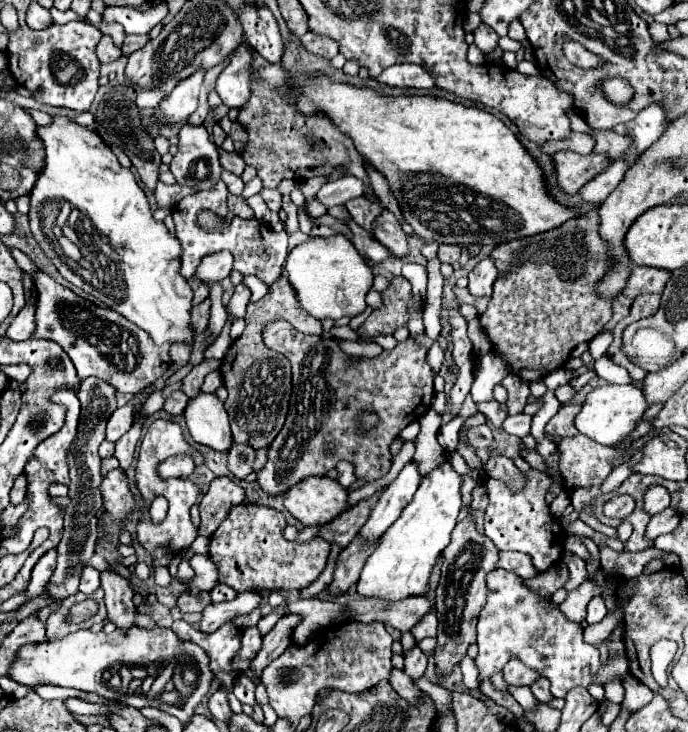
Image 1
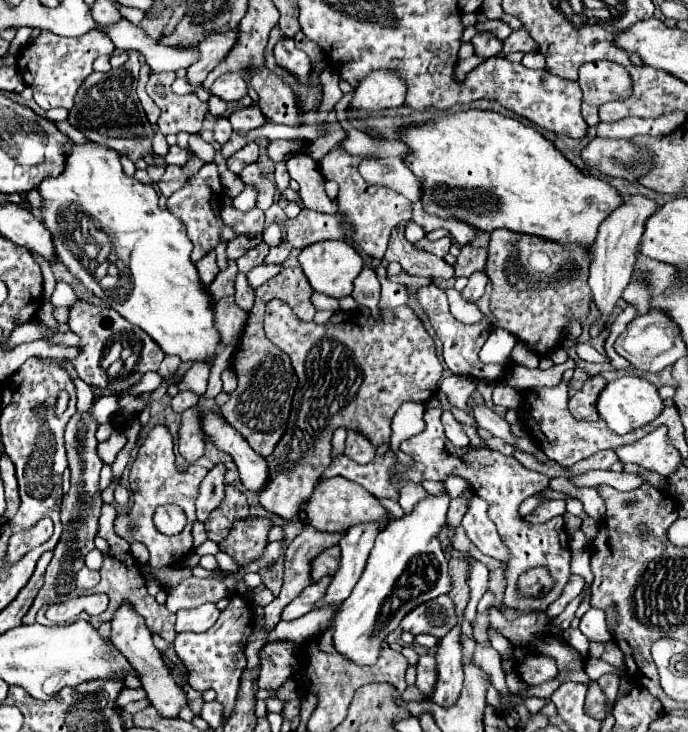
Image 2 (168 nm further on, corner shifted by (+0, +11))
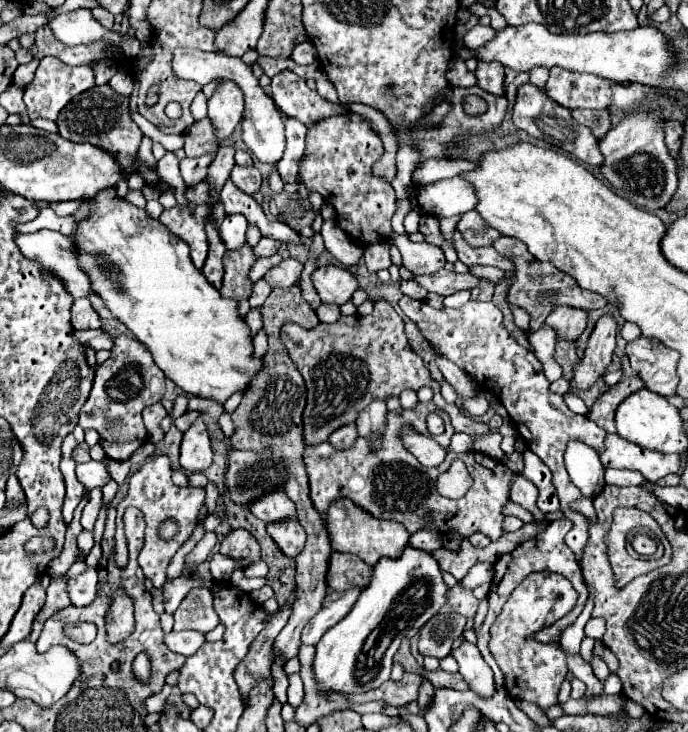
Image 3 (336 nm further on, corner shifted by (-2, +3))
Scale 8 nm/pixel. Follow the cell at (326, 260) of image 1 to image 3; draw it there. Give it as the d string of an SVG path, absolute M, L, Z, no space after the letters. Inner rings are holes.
M320 265L312 273L312 283L324 303L342 305L352 299L352 293L358 289L354 273L342 265Z

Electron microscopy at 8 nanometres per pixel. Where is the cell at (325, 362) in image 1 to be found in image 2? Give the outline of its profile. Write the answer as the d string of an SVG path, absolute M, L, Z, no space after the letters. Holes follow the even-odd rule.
M274 299L266 305L264 329L268 339L290 357L298 375L298 389L292 399L288 429L270 459L266 459L270 467L270 481L260 493L260 505L286 521L298 521L302 505L310 499L314 485L318 483L324 469L330 465L332 433L338 427L346 427L364 433L374 445L390 441L390 423L398 407L404 401L426 403L438 389L442 365L436 357L436 349L430 335L424 331L420 319L410 307L384 309L380 311L380 319L364 315L362 311L338 309L328 323L318 325L294 317L294 311L284 301Z

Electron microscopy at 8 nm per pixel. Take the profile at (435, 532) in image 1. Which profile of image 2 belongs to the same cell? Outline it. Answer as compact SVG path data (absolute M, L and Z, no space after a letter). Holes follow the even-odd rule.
M428 495L410 515L390 521L388 527L378 533L360 581L330 621L334 649L354 665L374 665L380 657L382 643L400 627L406 613L450 593L448 559L438 541L438 533L446 523L448 505L450 495Z

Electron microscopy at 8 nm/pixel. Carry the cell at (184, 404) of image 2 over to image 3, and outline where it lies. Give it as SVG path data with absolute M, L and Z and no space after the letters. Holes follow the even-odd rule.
M186 411L184 415L180 415L180 417L174 421L174 425L184 433L184 431L194 423L196 417L198 417L198 411Z

